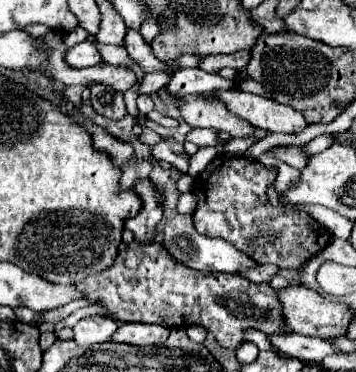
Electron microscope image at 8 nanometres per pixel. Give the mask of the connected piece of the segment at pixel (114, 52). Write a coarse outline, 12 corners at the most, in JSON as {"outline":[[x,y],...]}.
{"outline":[[87,37],[106,63],[138,66],[124,47],[100,44]]}

